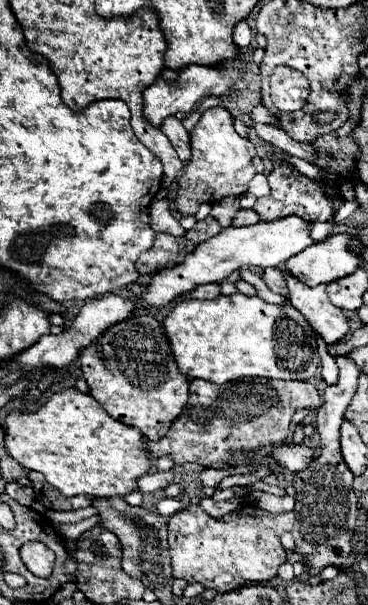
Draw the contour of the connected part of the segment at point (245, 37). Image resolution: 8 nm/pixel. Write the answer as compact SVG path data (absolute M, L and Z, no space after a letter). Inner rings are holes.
M241 19L233 31L233 41L237 47L247 47L247 45L251 45L253 35L255 35L255 29L249 25L247 19Z

